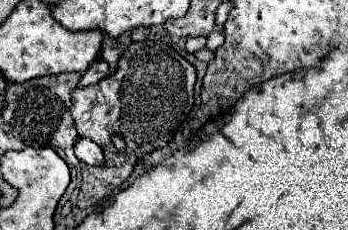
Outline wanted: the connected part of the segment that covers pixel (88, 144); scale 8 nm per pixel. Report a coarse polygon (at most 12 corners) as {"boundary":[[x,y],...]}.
{"boundary":[[80,138],[76,158],[88,166],[104,164],[102,148]]}

